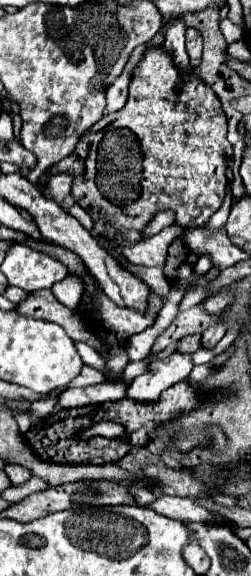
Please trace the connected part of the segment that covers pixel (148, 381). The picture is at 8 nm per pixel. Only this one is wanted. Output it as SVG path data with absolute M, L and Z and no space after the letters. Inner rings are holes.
M173 353L161 361L151 361L145 373L129 383L125 397L131 401L155 403L159 401L165 389L169 389L179 381L185 381L191 369L193 369L191 355L183 355L183 353Z

